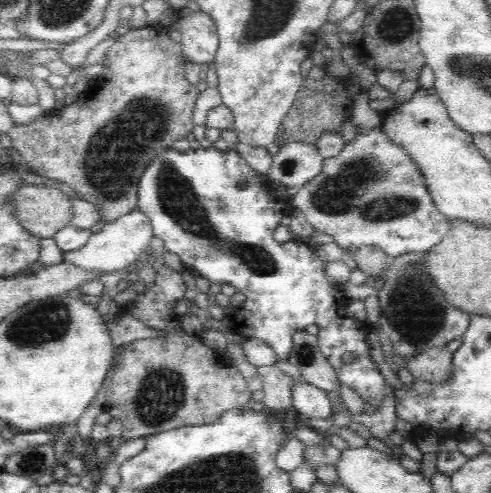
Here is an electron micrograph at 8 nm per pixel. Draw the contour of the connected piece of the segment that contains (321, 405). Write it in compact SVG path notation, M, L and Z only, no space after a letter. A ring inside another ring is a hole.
M300 380L295 386L293 410L303 422L310 418L322 418L322 420L332 418L333 420L334 405L325 391Z

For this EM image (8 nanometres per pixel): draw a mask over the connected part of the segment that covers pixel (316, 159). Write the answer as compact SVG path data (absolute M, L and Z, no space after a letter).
M296 140L296 142L288 142L272 156L271 167L267 176L270 180L277 180L277 182L285 184L287 188L301 189L322 170L323 162L324 158L320 156L315 144Z

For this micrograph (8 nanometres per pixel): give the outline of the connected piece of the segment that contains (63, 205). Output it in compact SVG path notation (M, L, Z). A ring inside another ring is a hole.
M26 185L13 194L18 220L32 236L53 238L73 219L72 201L58 185Z

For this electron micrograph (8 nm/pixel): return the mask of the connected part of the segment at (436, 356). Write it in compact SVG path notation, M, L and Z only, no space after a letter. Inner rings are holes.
M432 348L405 362L415 381L447 383L454 376L454 356L447 348Z

